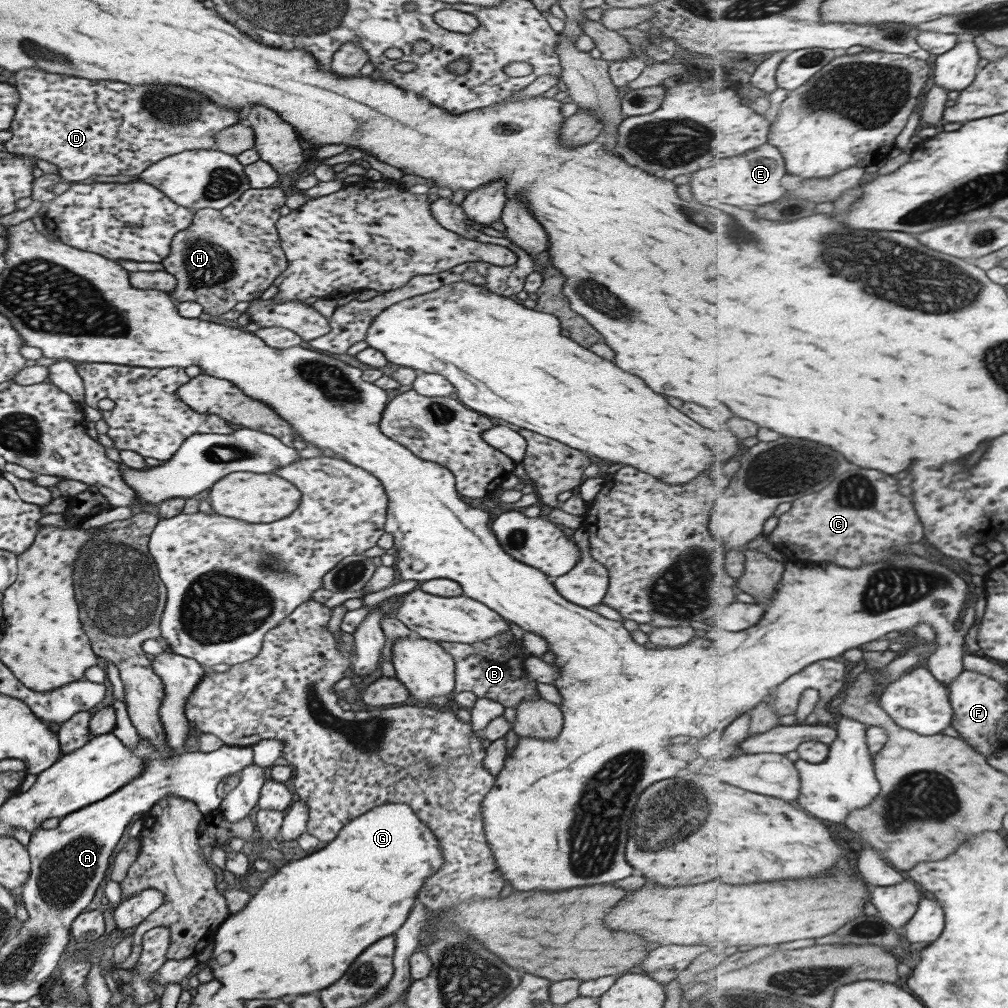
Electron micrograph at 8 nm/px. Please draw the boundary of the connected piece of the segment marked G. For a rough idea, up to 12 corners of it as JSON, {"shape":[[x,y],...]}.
{"shape":[[406,804],[280,867],[216,929],[242,1000],[318,994],[444,858]]}

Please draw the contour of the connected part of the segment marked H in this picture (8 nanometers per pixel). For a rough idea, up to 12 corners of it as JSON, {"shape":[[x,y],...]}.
{"shape":[[286,194],[196,210],[161,261],[176,302],[210,316],[287,267]]}

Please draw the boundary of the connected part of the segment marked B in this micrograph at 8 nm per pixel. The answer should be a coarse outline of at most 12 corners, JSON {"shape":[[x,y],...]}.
{"shape":[[512,631],[438,641],[456,662],[455,689],[506,709],[541,698]]}

